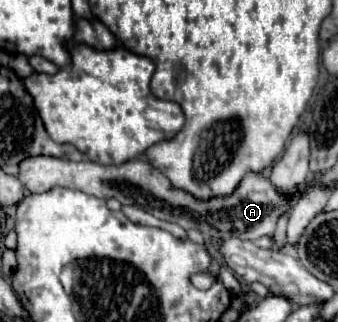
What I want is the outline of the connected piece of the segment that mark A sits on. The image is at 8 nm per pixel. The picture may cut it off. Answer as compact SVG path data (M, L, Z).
M30 157L20 163L20 175L18 179L24 183L24 187L30 193L44 193L56 185L78 189L88 195L110 199L116 197L122 205L136 205L152 215L156 215L162 221L176 223L182 229L196 229L208 237L216 239L250 239L256 241L264 235L272 235L276 229L276 223L280 215L288 213L292 205L304 195L298 191L296 195L280 195L270 183L270 177L260 175L244 175L240 181L240 187L228 199L196 199L194 195L188 195L186 191L180 191L178 187L172 187L170 179L160 173L152 163L144 161L142 157L136 157L132 161L122 163L120 167L104 167L92 161L68 161L58 157Z

